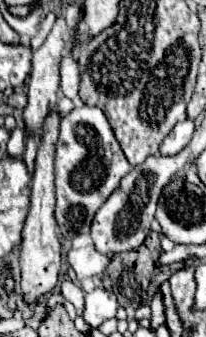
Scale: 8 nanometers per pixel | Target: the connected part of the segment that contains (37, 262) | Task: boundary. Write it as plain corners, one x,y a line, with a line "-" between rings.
51,113
43,125
43,137
37,151
35,161
35,175
33,175
33,187
31,187
31,207
29,215
23,227
23,239
21,239
21,293
23,301
27,305
39,303
41,297
51,293
59,281
59,269
61,269
61,243
57,237
57,225
53,219
53,207
55,207
55,187
53,187
53,157
55,157
55,141
59,135
59,115

